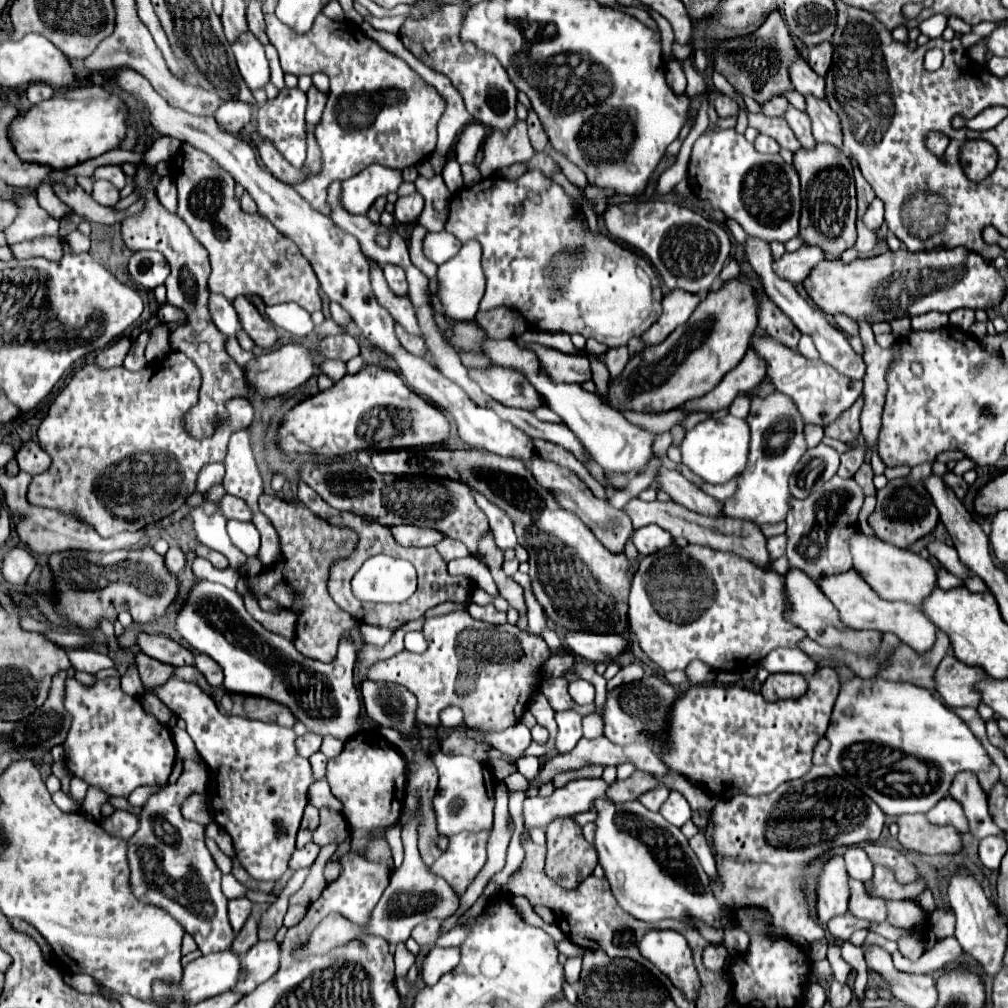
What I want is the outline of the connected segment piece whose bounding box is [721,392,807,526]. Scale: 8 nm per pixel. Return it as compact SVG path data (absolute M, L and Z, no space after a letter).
M773 392L767 398L751 400L747 422L753 430L753 442L763 442L763 446L757 446L755 452L761 450L763 454L755 454L753 462L749 462L747 468L737 476L737 492L721 502L721 516L751 520L757 526L777 524L785 520L785 514L789 514L789 476L801 460L801 454L807 450L803 440L803 420L787 396Z

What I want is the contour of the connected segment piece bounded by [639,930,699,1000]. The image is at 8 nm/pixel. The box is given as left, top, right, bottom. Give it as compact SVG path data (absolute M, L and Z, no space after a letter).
M651 930L641 940L641 954L651 960L689 1000L697 996L699 976L687 940L673 930Z

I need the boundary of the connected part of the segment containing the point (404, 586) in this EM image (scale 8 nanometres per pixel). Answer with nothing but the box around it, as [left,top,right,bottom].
[353,554,417,602]

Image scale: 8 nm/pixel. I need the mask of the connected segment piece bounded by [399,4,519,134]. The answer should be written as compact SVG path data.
M445 4L439 12L429 14L427 18L415 22L407 20L401 30L399 38L405 44L409 52L413 52L415 58L425 62L429 68L445 74L453 86L459 90L459 94L465 100L467 110L485 124L491 130L499 130L501 134L509 134L509 130L515 126L517 118L517 88L511 84L509 76L505 74L505 68L487 52L477 50L473 44L463 44L459 40L459 28L461 28L461 6Z

